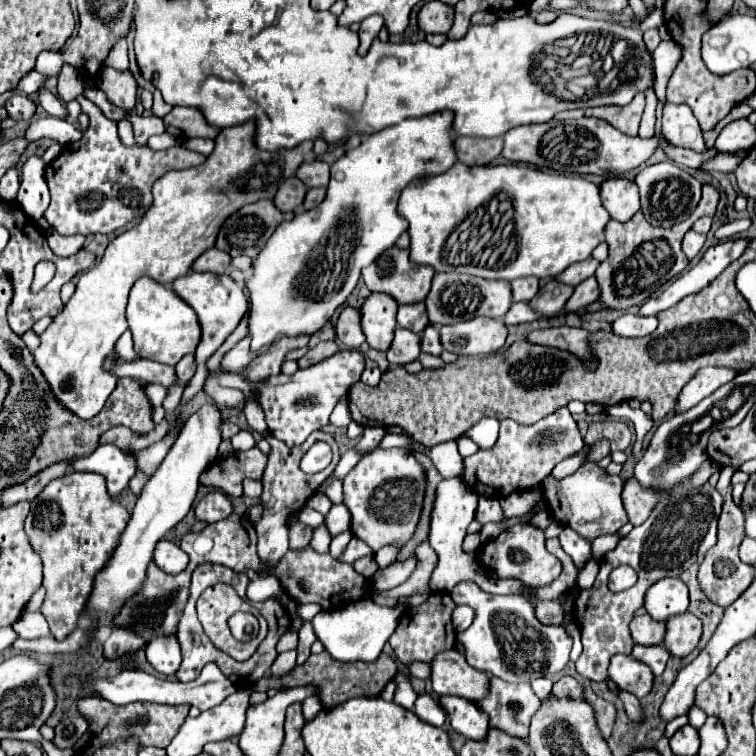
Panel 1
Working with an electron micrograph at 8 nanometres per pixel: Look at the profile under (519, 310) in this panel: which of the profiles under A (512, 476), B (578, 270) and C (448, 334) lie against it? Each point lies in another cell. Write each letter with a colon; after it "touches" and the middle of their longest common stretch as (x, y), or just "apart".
A: apart
B: apart
C: touches (506, 325)

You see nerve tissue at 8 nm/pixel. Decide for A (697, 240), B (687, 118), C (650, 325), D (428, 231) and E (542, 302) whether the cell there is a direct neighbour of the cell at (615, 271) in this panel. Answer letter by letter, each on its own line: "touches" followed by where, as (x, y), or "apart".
A: touches (681, 246)
B: apart
C: touches (624, 311)
D: touches (604, 229)
E: apart

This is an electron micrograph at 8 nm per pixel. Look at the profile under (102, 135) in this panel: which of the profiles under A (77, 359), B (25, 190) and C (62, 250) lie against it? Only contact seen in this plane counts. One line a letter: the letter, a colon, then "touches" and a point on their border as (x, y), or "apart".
A: touches (162, 176)
B: touches (49, 191)
C: touches (68, 235)

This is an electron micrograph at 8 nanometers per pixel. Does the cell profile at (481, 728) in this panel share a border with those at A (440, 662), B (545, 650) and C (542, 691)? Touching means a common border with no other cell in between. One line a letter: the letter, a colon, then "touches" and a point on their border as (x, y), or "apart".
A: touches (458, 696)
B: apart
C: apart

